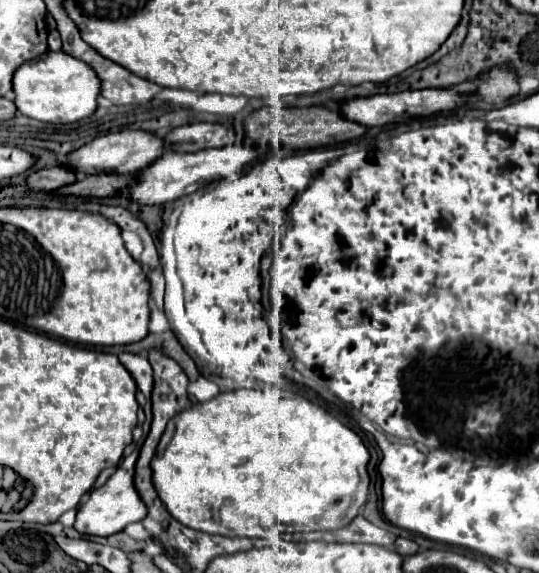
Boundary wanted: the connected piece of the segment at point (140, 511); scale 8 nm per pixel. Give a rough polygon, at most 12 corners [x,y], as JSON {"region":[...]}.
{"region":[[138,453],[78,509],[74,529],[108,537],[142,521],[134,491]]}

